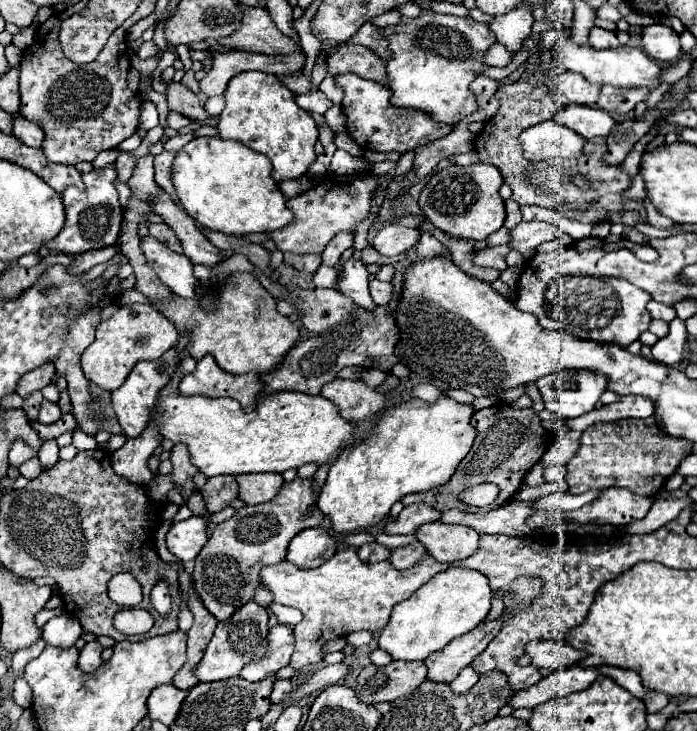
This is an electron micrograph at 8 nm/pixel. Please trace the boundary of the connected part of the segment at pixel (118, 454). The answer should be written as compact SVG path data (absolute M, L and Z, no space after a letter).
M148 422L148 428L138 438L128 438L122 448L112 454L112 468L118 476L124 476L136 484L148 484L154 474L148 468L148 458L160 446L160 424Z

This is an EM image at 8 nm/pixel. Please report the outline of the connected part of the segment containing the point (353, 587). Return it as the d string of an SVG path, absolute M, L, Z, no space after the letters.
M340 548L328 562L314 570L300 570L292 562L282 560L262 568L260 580L272 590L276 604L298 608L304 614L302 622L294 626L296 650L290 660L290 666L298 672L308 664L322 662L324 646L340 636L348 636L356 630L380 632L388 624L390 612L398 602L410 598L432 576L444 570L446 564L432 556L426 556L422 564L408 570L396 570L388 560L366 564L356 556L354 548Z

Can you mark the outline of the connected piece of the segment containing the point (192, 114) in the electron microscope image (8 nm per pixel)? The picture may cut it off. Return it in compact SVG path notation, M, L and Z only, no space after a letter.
M170 82L168 84L168 106L172 112L180 112L182 116L188 116L190 120L196 120L198 124L208 124L210 122L210 114L204 110L204 106L200 104L198 96L194 92L190 92L186 86L182 86L180 82Z

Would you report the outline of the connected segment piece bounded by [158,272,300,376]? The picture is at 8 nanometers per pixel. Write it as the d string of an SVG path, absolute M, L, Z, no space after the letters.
M234 272L224 280L224 288L220 290L220 308L214 312L204 312L198 306L198 300L182 300L174 296L174 302L164 306L160 304L158 310L168 316L176 328L186 328L190 332L192 344L188 354L196 360L202 360L206 354L212 354L216 364L230 374L264 374L276 370L284 354L296 346L300 332L298 326L282 316L276 310L276 300L262 288L254 274L248 272Z

